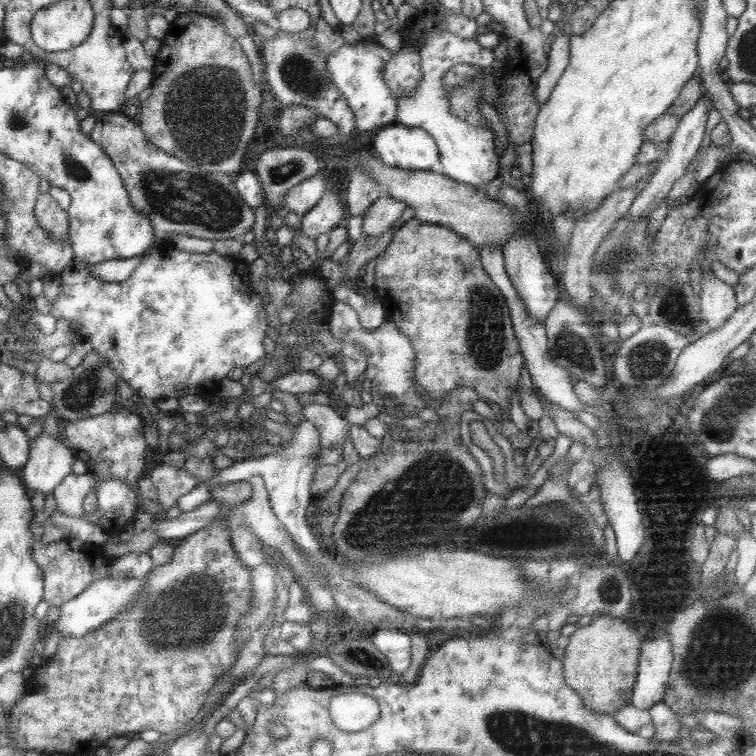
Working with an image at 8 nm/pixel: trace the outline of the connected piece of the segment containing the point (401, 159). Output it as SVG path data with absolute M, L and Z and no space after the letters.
M386 126L375 134L370 147L383 164L399 169L429 171L439 164L433 138L414 127Z

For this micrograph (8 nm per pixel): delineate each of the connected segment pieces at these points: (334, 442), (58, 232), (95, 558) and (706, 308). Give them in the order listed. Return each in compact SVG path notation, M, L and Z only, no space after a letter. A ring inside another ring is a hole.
M303 399L302 414L305 420L317 425L322 438L322 448L343 448L347 434L350 434L351 424L337 414L329 405L313 403Z
M41 193L36 205L36 217L55 239L65 240L69 236L70 214L59 207L51 194Z
M35 538L34 559L44 570L45 598L44 603L51 607L61 607L67 602L78 598L79 594L85 593L87 588L95 581L102 578L110 577L113 558L107 558L101 550L103 546L95 544L84 544L77 539L68 538L59 542L42 544L39 539Z
M710 273L702 277L698 296L701 320L709 331L719 328L738 307L731 285L720 281Z

